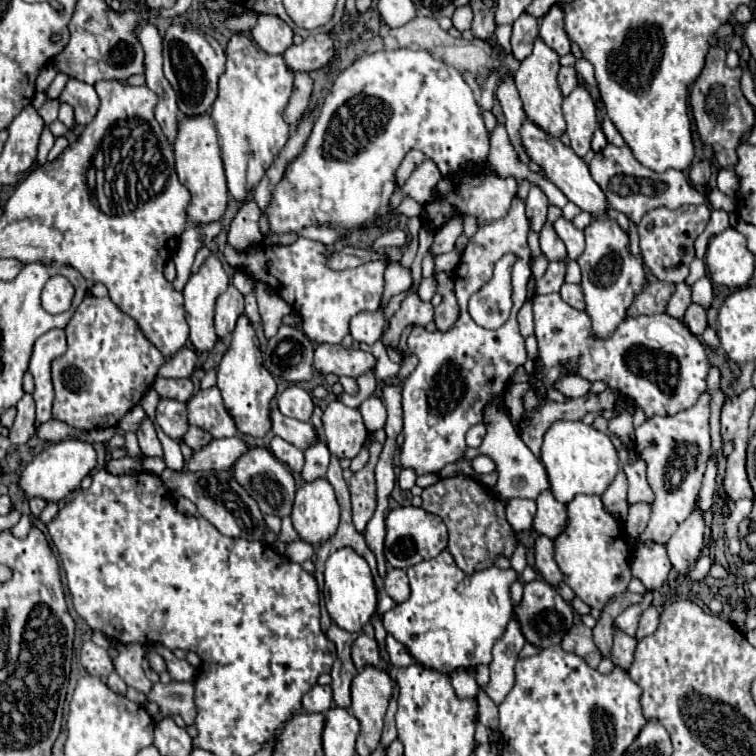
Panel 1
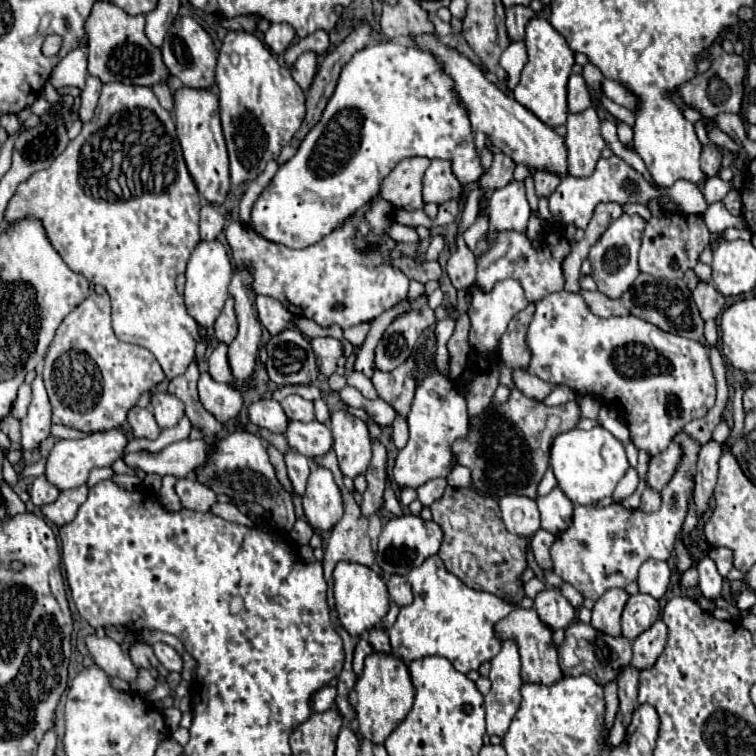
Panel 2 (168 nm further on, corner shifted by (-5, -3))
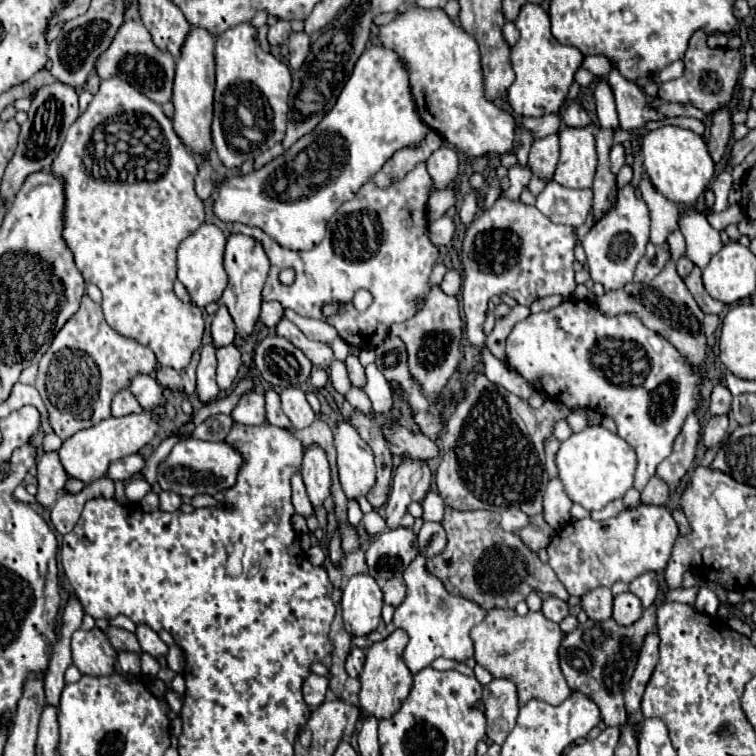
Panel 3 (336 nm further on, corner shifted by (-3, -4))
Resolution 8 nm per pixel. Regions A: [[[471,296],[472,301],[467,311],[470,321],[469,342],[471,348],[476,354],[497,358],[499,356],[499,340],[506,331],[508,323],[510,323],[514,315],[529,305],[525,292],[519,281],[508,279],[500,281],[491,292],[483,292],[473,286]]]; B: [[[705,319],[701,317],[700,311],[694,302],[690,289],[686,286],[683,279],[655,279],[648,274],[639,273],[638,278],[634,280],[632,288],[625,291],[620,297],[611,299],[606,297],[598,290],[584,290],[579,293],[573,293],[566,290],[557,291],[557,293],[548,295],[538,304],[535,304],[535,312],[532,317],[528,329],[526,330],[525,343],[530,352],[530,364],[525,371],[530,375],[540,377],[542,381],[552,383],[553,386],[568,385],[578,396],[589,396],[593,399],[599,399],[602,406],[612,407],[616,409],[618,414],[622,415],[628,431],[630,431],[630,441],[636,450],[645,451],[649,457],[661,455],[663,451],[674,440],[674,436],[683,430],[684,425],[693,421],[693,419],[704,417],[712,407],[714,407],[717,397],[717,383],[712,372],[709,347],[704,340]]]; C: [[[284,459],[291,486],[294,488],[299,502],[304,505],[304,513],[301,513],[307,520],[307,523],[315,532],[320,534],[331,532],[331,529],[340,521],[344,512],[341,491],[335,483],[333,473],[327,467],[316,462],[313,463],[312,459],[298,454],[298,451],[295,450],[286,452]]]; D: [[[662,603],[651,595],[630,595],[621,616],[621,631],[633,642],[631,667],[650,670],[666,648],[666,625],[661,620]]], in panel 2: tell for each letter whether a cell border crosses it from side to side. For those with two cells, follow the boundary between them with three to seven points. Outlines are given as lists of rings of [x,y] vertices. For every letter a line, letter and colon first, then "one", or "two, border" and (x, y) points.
A: one
B: two, border (579, 293), (586, 305), (599, 316), (633, 314), (663, 330), (697, 341), (703, 341)
C: two, border (312, 462), (304, 494), (299, 499)
D: two, border (659, 616), (646, 629), (632, 641)

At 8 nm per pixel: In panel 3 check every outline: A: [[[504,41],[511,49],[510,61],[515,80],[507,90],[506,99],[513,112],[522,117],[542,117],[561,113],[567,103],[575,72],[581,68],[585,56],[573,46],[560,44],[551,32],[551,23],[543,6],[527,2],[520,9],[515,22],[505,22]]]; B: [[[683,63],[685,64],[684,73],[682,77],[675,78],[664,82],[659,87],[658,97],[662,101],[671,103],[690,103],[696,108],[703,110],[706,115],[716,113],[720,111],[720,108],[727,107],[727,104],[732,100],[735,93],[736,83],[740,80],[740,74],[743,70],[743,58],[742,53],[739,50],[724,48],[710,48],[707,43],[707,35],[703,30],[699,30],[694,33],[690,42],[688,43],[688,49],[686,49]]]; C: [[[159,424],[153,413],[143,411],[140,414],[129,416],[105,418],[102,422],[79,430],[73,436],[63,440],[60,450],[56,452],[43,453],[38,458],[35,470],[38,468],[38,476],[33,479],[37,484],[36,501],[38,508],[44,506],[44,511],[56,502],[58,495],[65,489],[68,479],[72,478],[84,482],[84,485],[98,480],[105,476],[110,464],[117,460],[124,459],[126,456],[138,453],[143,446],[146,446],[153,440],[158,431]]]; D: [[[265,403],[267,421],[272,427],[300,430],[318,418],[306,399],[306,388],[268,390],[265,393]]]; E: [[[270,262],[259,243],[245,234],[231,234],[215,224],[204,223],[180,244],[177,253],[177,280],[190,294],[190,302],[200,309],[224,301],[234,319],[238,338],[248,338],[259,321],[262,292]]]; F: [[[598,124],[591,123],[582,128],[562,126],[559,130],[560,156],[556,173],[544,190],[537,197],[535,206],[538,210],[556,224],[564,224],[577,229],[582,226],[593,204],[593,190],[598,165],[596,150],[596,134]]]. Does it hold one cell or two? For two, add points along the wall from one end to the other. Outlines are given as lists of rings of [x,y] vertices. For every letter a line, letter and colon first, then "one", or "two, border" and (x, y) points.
A: two, border (514, 22), (513, 24), (519, 32), (519, 37), (511, 49)
B: one
C: two, border (57, 451), (59, 462), (69, 477)
D: two, border (278, 390), (280, 407), (289, 419), (291, 428)
E: two, border (227, 234), (222, 261), (227, 284), (223, 289), (221, 300)
F: two, border (552, 179), (567, 187), (590, 188)

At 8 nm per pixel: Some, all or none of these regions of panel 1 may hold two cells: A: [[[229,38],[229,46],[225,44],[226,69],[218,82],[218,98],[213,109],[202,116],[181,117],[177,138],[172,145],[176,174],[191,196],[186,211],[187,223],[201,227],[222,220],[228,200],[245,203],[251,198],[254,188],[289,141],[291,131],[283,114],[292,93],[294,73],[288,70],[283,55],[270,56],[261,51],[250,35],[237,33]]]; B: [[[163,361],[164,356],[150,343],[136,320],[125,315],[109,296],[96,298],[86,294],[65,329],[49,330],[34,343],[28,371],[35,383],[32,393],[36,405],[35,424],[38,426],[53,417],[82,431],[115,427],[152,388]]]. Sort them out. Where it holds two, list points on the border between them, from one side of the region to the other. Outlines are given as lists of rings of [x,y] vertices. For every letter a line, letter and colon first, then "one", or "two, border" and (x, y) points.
A: two, border (210, 113), (217, 134), (219, 155), (225, 175), (227, 192), (231, 198)
B: two, border (65, 329), (65, 351), (50, 364), (53, 386), (52, 416)

